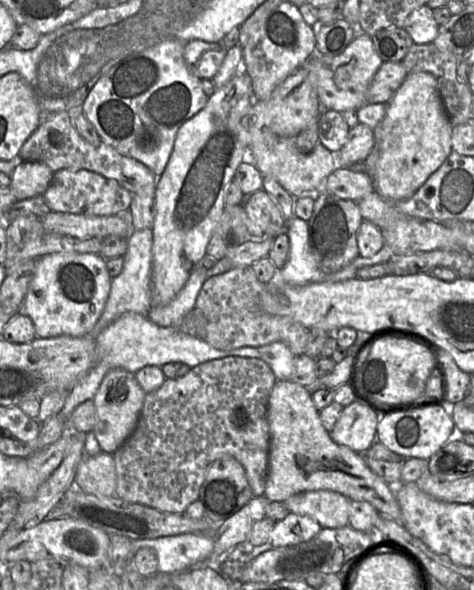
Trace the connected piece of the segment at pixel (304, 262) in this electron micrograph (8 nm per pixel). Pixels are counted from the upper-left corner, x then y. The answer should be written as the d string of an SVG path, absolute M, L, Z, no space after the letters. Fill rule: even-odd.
M296 217L292 218L290 221L287 221L286 234L289 237L290 244L289 256L285 266L277 271L277 278L290 285L303 286L317 282L339 282L357 278L357 271L360 268L386 263L392 260L392 258L394 257L393 250L389 246L384 245L383 248L374 256L358 256L349 265L347 265L340 271L331 274L326 274L320 270L312 254L309 243L308 221Z

